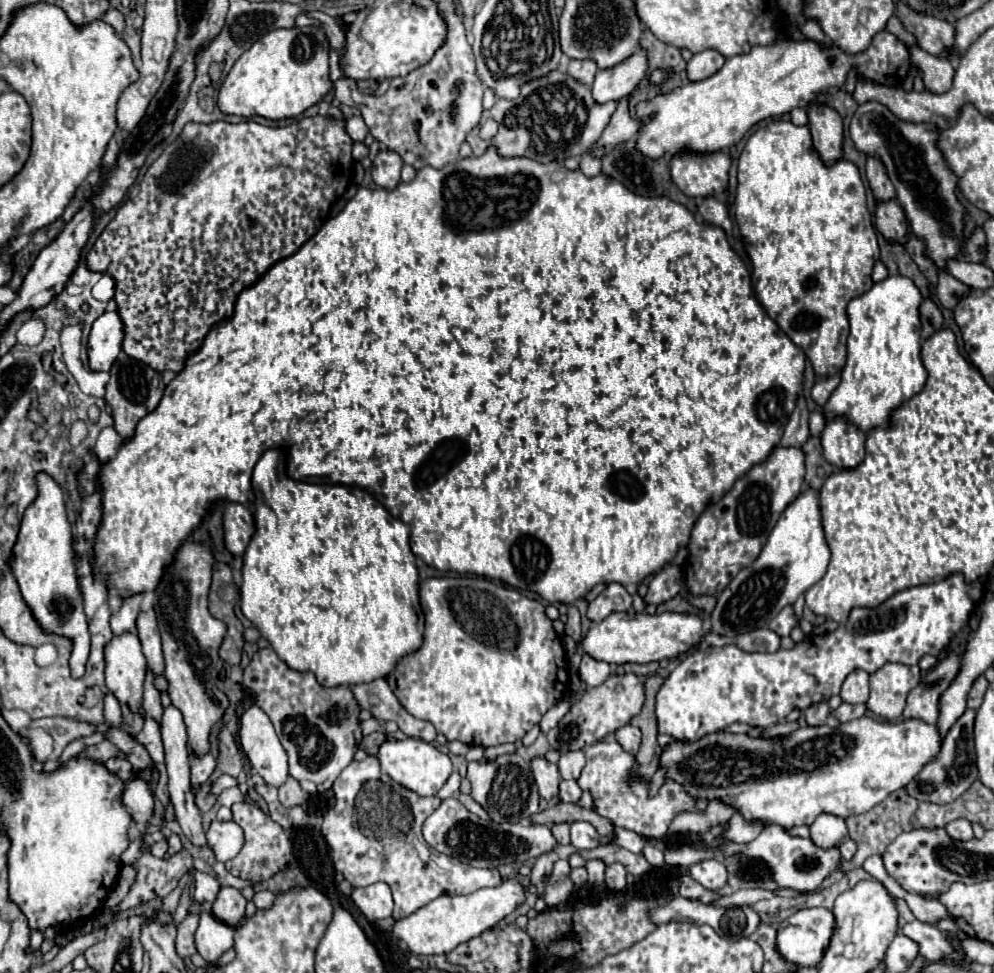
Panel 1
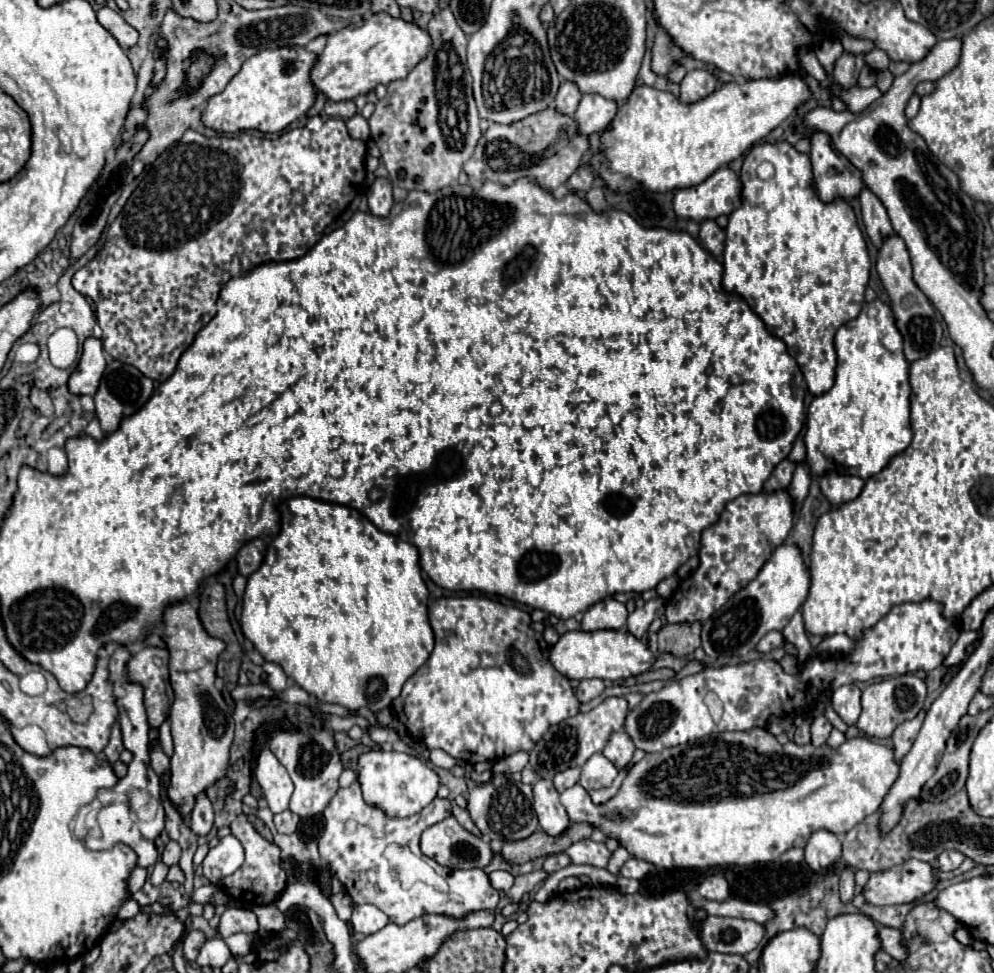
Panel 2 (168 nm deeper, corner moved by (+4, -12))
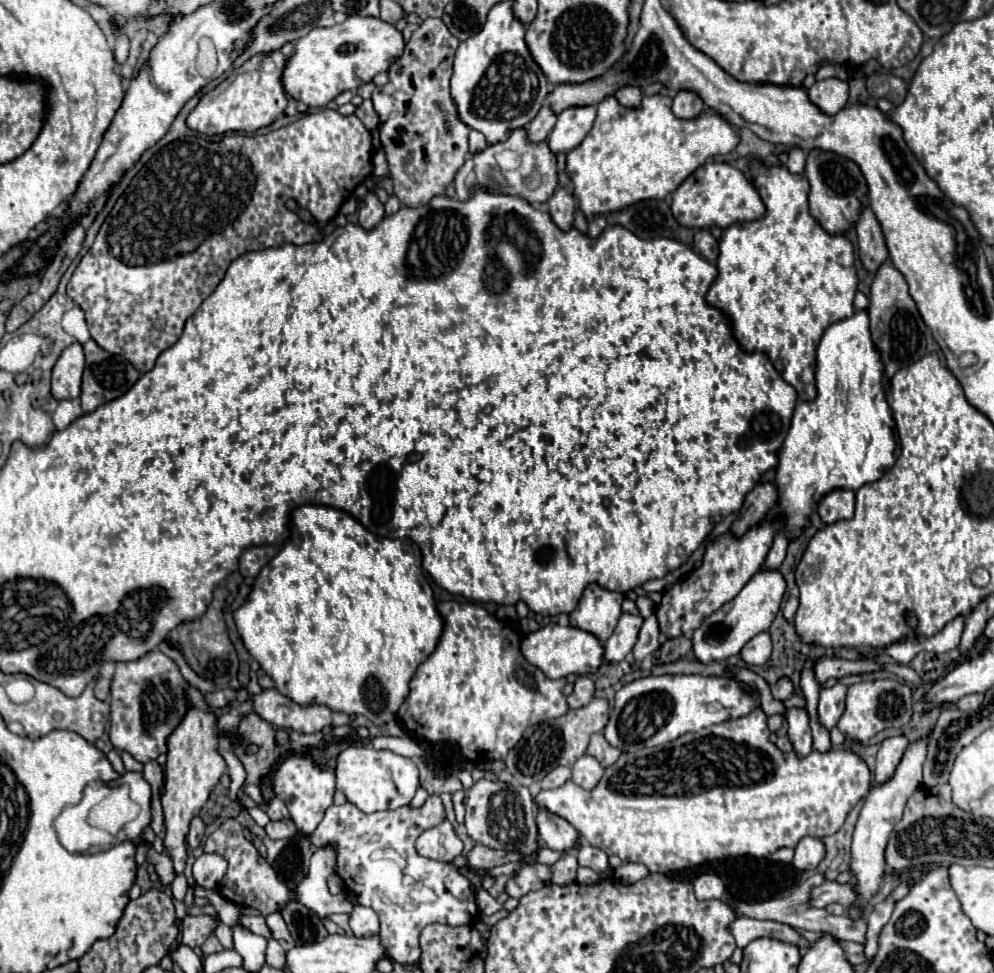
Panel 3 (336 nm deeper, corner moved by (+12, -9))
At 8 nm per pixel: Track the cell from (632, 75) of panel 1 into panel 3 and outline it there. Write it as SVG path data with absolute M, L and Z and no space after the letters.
M571 106L565 108L559 118L555 128L549 134L549 148L555 154L569 152L581 144L581 140L587 136L589 128L593 126L597 116L595 106Z

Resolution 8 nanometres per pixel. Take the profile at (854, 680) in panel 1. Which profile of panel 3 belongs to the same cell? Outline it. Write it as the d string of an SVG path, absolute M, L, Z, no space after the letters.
M837 682L833 688L823 688L819 696L819 720L821 724L831 730L837 726L839 718L845 712L845 696L847 696L847 686Z

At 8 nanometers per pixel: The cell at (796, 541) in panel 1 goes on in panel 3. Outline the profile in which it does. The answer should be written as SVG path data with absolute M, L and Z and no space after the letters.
M759 570L743 590L711 616L703 620L703 624L693 632L693 652L699 662L709 664L715 660L727 660L741 652L741 648L759 632L769 630L771 622L779 614L783 594L787 590L787 582L779 570Z

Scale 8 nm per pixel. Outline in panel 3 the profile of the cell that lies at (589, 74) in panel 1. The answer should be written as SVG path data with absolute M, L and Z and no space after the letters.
M545 104L539 114L533 118L533 122L527 126L527 132L529 132L529 140L531 142L541 142L549 136L549 132L553 130L557 122L557 114L549 108L549 104Z

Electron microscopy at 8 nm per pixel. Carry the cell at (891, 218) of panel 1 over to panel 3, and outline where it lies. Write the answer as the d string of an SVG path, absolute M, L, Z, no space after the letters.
M883 262L873 278L871 284L871 296L869 296L869 318L871 318L871 334L873 342L881 350L881 358L885 360L885 384L893 378L893 374L913 362L917 362L921 356L925 356L927 346L927 326L917 310L915 300L911 298L907 290L905 276L891 264Z

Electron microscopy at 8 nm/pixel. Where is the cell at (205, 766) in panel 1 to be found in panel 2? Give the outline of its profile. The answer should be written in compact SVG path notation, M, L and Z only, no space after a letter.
M205 793L197 795L197 803L195 803L195 809L191 811L189 825L195 835L203 835L203 837L207 837L209 831L213 829L213 807Z

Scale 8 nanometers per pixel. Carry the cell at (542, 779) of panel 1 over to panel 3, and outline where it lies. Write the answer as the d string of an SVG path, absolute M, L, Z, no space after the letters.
M537 808L537 828L539 838L551 850L567 850L575 846L579 832L561 816L549 812L547 808Z

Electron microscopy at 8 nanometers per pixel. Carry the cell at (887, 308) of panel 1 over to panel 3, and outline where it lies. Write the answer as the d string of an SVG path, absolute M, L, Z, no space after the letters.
M857 310L851 318L831 324L817 348L817 398L811 402L799 402L793 412L791 430L783 442L783 450L779 452L779 466L775 484L779 486L779 502L777 512L769 512L765 520L777 522L777 514L787 516L787 536L799 536L801 528L809 520L809 512L825 492L835 488L857 490L863 484L879 480L897 460L897 428L895 418L887 402L887 386L883 384L885 364L881 360L879 348L873 344L869 330L869 314L867 310Z

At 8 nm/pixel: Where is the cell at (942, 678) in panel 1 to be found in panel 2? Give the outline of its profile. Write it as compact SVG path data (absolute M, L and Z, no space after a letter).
M921 711L915 719L901 723L901 725L893 731L891 739L893 739L893 755L895 755L897 763L909 753L909 749L911 749L915 737L917 737L917 733L919 733L919 729L921 729L923 719L925 719L925 713Z

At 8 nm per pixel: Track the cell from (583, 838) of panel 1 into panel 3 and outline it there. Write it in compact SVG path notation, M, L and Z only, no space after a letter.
M583 844L577 852L577 860L579 860L579 866L587 866L595 872L603 872L609 868L609 862L607 862L607 854L591 844Z

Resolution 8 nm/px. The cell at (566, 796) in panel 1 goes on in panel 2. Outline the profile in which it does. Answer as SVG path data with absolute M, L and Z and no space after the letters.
M753 727L749 731L727 731L727 733L715 733L709 735L705 739L699 739L695 743L689 745L677 745L659 753L649 753L645 755L639 763L635 763L627 777L623 779L619 791L615 797L611 797L607 803L595 805L589 797L589 793L581 787L581 785L573 785L567 791L561 793L561 805L565 807L565 811L569 813L569 819L573 823L589 823L595 829L599 829L601 833L605 833L605 837L615 839L621 847L625 847L629 851L631 857L647 861L655 867L663 867L663 869L707 869L707 867L715 867L715 865L751 865L751 863L769 863L779 859L787 849L791 847L805 847L805 843L809 841L809 837L819 831L819 829L827 829L835 835L845 835L849 829L853 829L857 823L861 823L867 815L875 813L883 801L883 797L887 795L887 791L891 789L891 785L895 783L899 775L899 765L893 759L893 749L879 745L867 737L855 737L855 739L847 739L841 747L833 749L829 745L821 745L821 747L813 747L813 745L795 745L793 741L789 741L787 745L779 745L779 741L763 727Z

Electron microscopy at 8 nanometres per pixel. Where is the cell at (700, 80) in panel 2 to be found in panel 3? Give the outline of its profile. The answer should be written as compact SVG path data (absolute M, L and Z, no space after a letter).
M679 90L673 98L673 114L677 118L695 118L703 108L703 100L693 90Z

